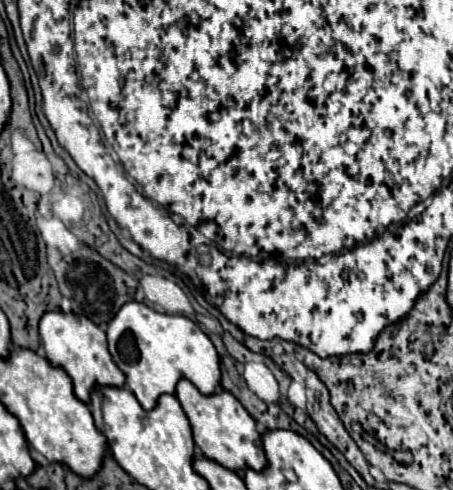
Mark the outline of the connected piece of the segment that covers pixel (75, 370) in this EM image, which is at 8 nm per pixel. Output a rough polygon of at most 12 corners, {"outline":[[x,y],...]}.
{"outline":[[45,312],[47,360],[89,402],[95,384],[123,386],[125,374],[89,318]]}

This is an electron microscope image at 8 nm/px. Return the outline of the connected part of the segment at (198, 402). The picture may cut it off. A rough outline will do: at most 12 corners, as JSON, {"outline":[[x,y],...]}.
{"outline":[[181,378],[193,440],[233,472],[265,468],[255,420],[223,392]]}

